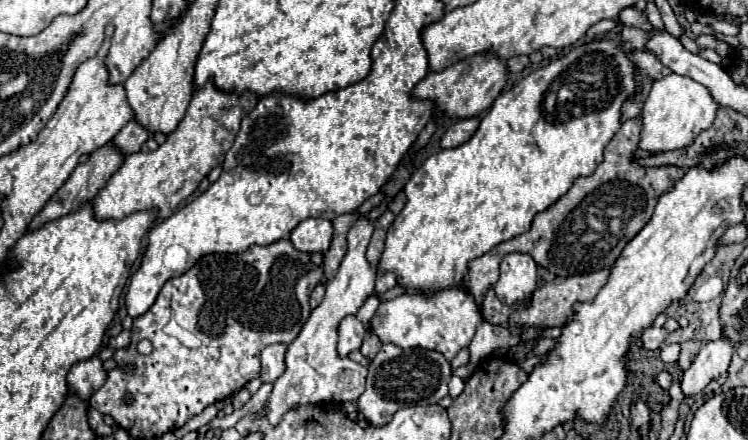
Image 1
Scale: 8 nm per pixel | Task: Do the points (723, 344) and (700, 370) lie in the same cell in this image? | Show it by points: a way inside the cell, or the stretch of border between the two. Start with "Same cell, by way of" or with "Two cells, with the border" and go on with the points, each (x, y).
Same cell, by way of (702, 370)

